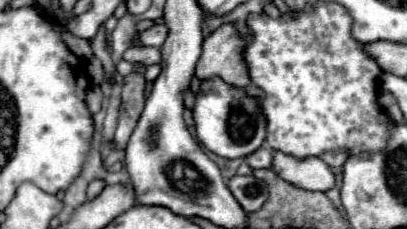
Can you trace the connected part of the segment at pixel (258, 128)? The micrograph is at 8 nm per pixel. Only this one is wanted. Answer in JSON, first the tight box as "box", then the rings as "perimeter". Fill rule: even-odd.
{"box":[192,78,266,158],"perimeter":[[[222,78],[202,82],[192,108],[196,136],[206,150],[224,158],[244,158],[258,150],[266,138],[266,116],[262,114],[258,98],[246,94],[244,88],[226,86]]]}

